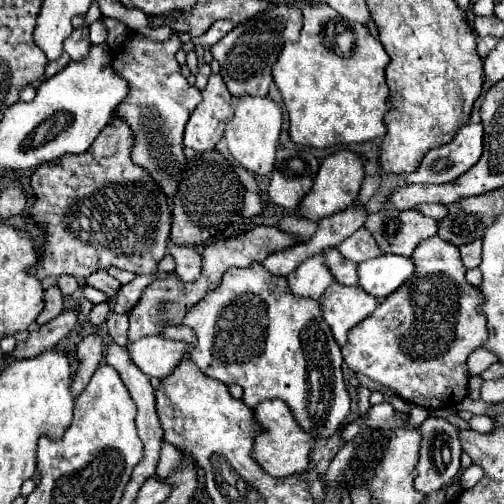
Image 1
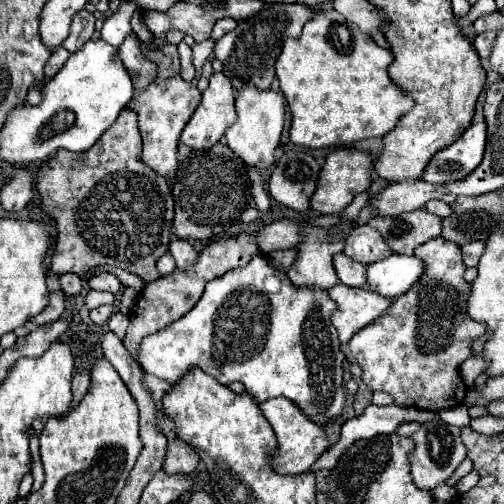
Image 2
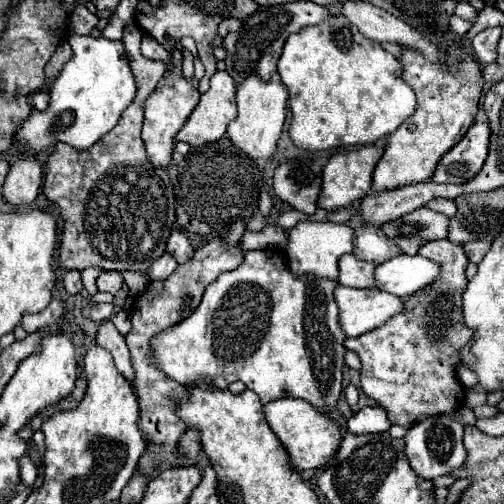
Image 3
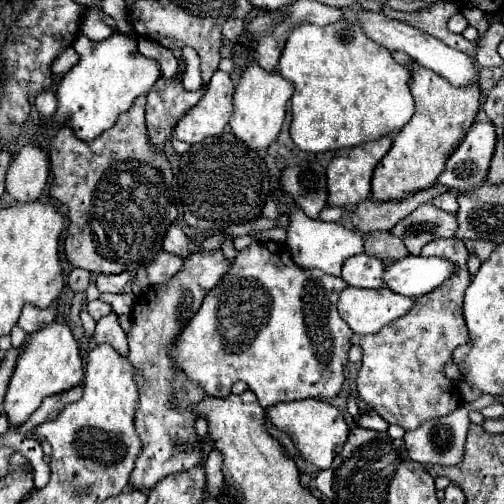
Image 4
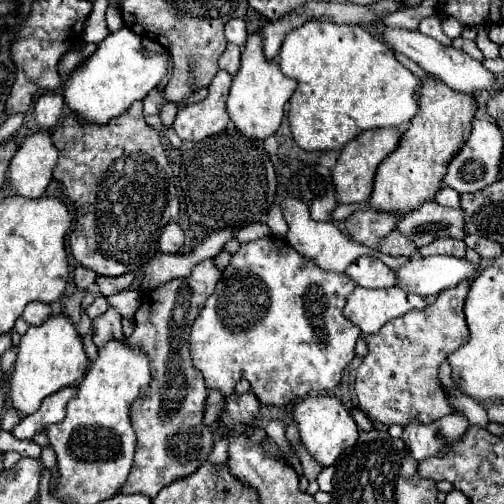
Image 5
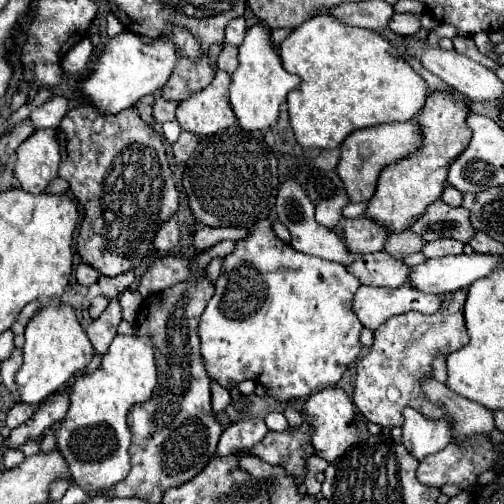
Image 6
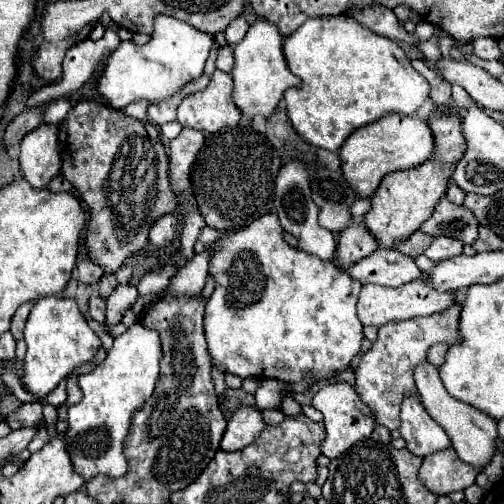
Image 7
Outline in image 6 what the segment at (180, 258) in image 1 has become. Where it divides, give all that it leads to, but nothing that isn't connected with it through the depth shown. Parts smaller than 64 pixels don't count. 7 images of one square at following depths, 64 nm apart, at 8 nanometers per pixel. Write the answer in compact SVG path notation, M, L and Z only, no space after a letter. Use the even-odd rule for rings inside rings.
M172 216L170 220L166 220L160 228L158 228L158 232L154 234L154 246L158 248L158 250L170 250L170 248L174 248L176 244L178 244L178 240L180 240L180 230L178 230L178 222L176 222L176 218Z

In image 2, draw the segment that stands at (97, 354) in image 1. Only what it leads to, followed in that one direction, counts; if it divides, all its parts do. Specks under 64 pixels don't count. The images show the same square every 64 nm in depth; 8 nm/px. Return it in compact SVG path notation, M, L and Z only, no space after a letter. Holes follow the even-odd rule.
M80 372L80 374L76 374L76 376L74 376L72 384L74 384L76 400L72 402L72 408L76 408L76 406L78 406L78 402L84 398L84 394L86 394L86 390L88 390L88 382L90 382L90 376L88 376L86 372Z

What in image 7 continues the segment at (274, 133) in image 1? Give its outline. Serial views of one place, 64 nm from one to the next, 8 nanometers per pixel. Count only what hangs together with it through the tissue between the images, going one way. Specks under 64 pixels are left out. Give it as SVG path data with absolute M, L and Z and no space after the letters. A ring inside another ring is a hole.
M258 18L246 32L244 40L240 40L234 46L232 80L234 80L234 102L242 110L244 118L252 118L256 114L268 118L274 112L284 90L300 84L300 78L292 74L288 68L284 56L284 34L274 22L266 18Z

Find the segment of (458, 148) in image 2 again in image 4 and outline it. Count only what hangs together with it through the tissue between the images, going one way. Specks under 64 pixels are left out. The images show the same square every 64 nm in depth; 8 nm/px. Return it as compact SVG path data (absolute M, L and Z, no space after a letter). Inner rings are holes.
M474 122L462 144L452 152L446 170L438 184L458 192L476 190L484 184L490 172L490 162L496 150L496 132L492 122Z

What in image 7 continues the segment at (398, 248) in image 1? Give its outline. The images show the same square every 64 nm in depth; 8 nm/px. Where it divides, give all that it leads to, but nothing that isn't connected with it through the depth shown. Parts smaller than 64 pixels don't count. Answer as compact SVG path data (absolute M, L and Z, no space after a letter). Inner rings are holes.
M444 198L420 230L432 236L452 236L464 244L474 244L478 238L478 220L466 206L458 206Z

